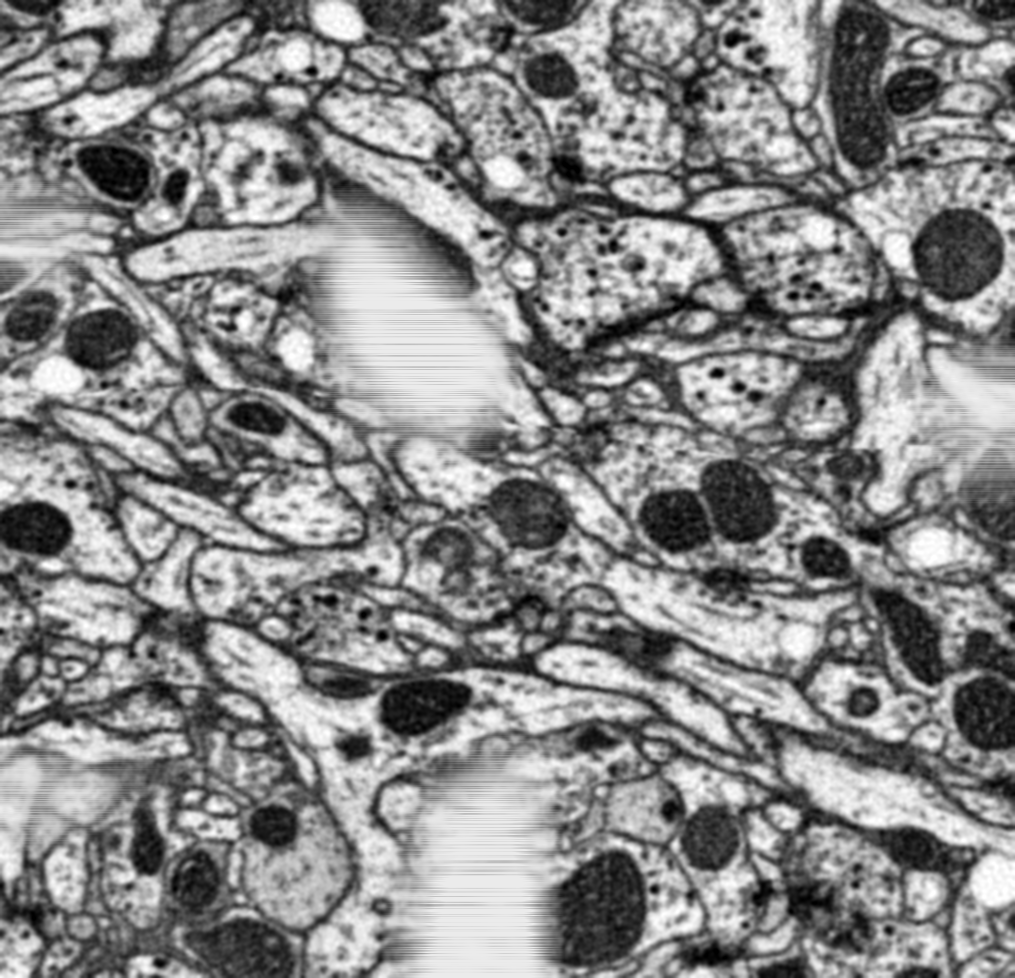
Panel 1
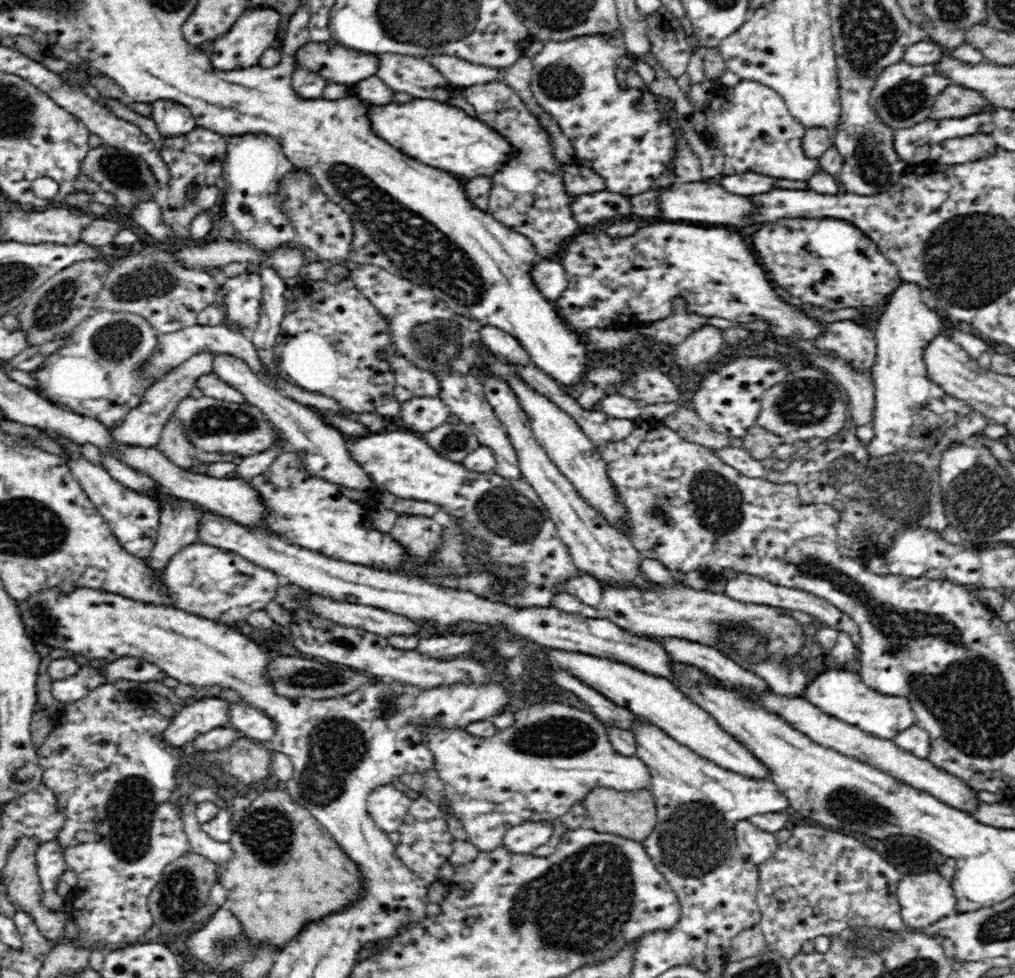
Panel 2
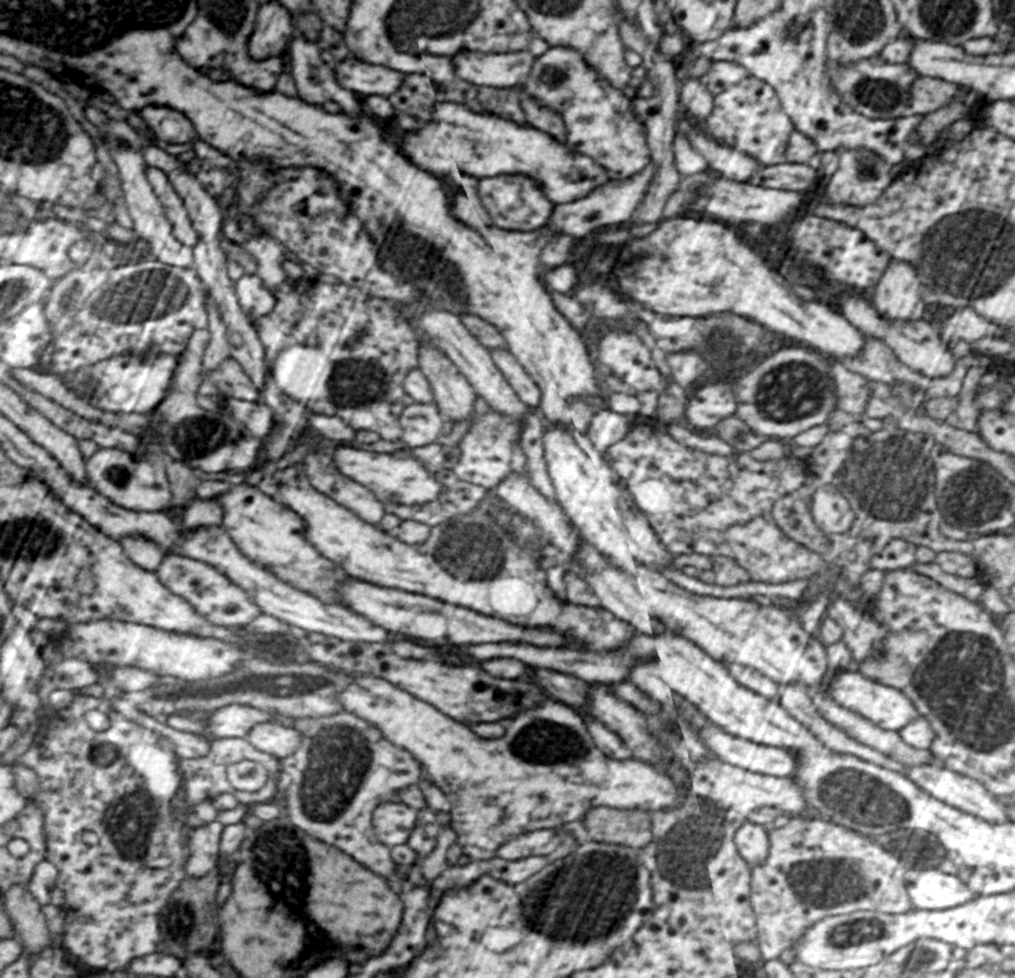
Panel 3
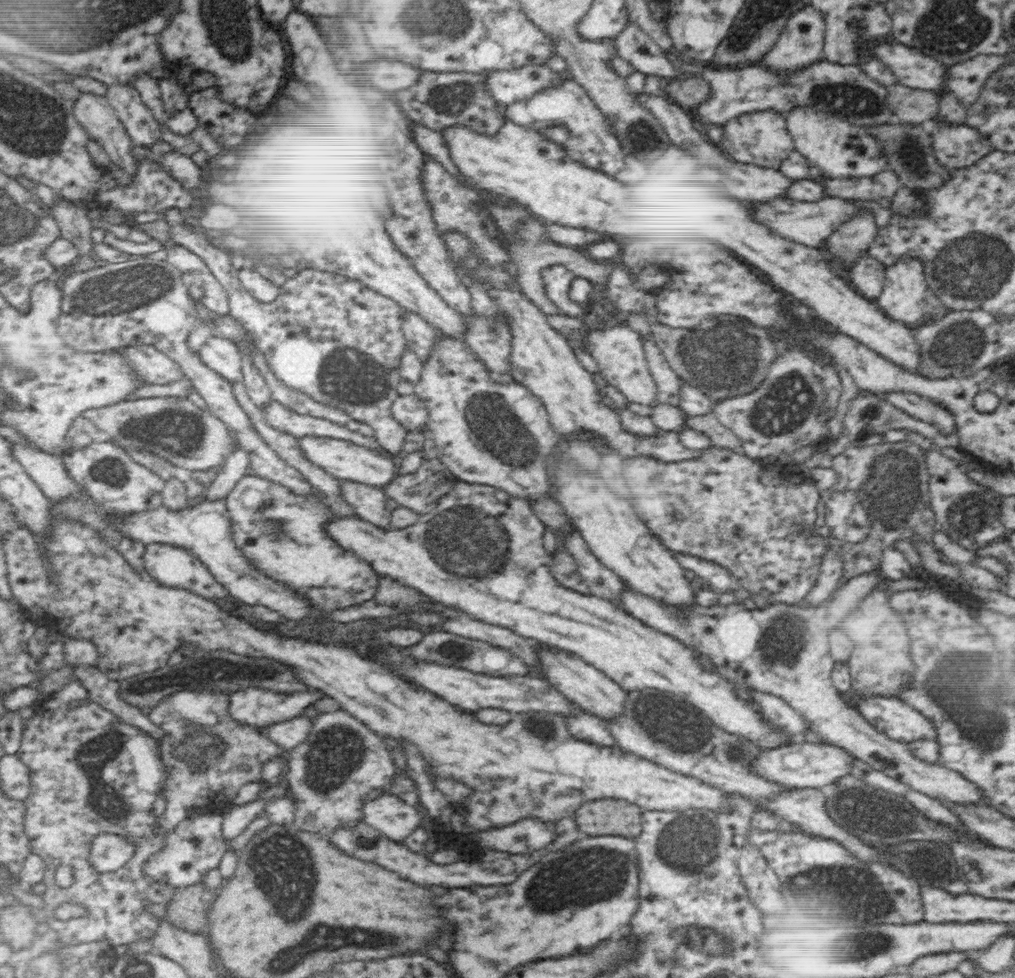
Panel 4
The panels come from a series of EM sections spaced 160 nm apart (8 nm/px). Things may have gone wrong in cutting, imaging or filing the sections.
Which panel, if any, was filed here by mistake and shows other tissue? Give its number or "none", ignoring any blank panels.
none

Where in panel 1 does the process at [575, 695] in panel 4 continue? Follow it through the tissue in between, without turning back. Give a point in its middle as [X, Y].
[711, 846]

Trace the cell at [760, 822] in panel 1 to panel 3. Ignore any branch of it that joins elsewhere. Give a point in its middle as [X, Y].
[752, 843]

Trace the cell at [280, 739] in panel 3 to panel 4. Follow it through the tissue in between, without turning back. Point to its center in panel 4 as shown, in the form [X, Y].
[290, 735]

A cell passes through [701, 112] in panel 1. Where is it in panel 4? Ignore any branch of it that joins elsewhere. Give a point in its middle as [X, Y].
[762, 139]

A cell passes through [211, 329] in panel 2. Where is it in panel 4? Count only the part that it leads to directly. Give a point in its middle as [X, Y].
[45, 384]

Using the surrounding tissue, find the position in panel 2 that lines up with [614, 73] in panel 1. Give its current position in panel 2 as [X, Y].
[629, 74]

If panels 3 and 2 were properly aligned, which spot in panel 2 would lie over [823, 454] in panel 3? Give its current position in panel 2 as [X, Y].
[827, 465]

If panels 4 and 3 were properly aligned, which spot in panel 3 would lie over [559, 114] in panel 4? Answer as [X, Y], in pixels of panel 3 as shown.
[555, 103]

